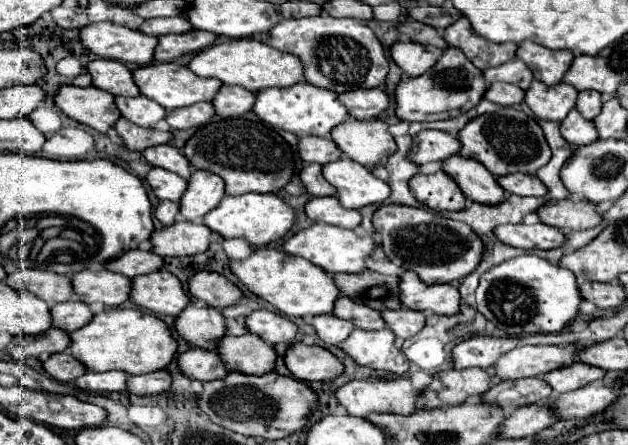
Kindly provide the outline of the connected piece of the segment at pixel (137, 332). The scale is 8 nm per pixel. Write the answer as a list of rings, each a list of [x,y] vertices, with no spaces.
[[[104,309],[96,313],[90,323],[70,333],[70,355],[78,359],[88,371],[124,371],[128,375],[144,375],[164,369],[176,355],[176,341],[170,329],[158,317],[142,313],[140,309]]]

